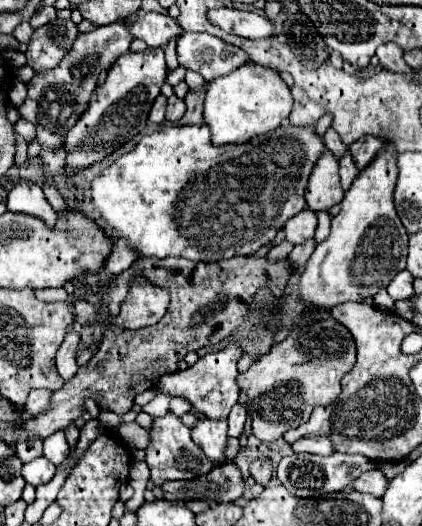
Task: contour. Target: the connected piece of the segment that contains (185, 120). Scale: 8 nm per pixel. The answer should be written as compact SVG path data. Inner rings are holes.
M200 87L198 91L188 91L184 103L186 103L186 113L184 117L178 121L178 125L198 125L204 123L202 119L202 103L204 103L204 93L206 87Z

